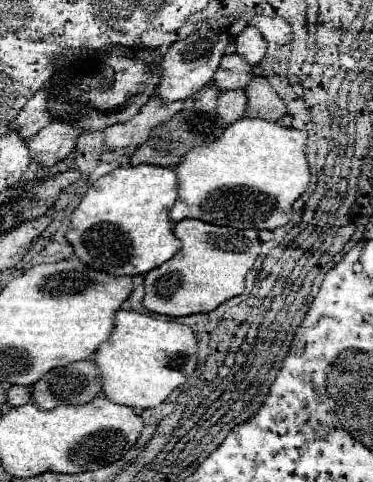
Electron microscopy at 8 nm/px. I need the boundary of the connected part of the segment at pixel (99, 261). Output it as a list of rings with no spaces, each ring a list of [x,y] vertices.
[[[127,166],[101,176],[87,190],[71,214],[65,232],[75,256],[97,272],[113,276],[139,276],[161,266],[179,250],[173,224],[167,218],[177,200],[177,176],[165,166]]]

